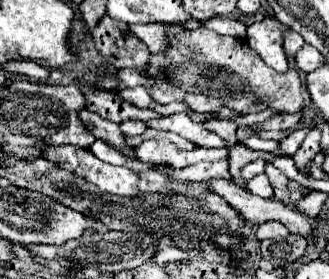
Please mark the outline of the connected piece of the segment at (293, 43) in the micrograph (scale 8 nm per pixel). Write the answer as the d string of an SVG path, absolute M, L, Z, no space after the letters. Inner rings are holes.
M292 30L285 33L283 39L283 48L287 55L295 55L299 48L305 44L302 36Z

